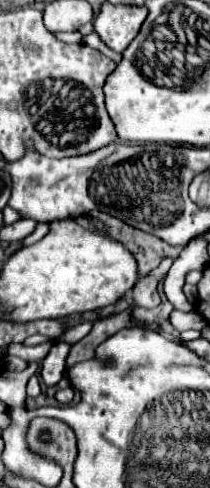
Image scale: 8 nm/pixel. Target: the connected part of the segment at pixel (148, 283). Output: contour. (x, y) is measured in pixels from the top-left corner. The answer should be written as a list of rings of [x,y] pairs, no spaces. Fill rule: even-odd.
[[[164,258],[162,264],[160,264],[160,268],[152,270],[150,274],[146,274],[146,276],[142,276],[142,278],[138,280],[138,284],[136,284],[134,290],[132,290],[132,292],[134,292],[134,302],[136,302],[138,306],[154,308],[154,306],[160,304],[158,282],[164,280],[164,276],[166,276],[168,268],[172,266],[172,262],[174,262],[172,258]]]

